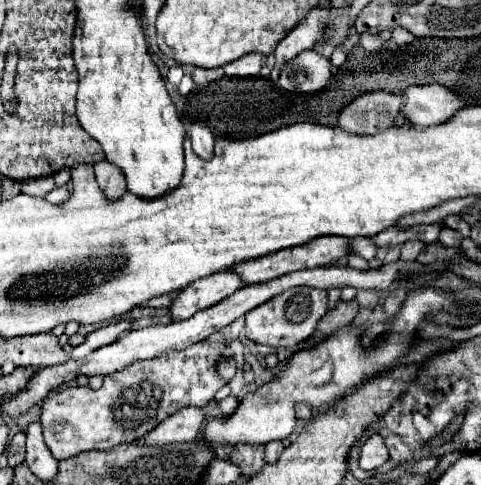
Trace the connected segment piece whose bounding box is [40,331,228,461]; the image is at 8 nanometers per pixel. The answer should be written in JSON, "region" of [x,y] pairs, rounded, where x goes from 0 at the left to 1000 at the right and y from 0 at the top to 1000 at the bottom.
{"region":[[[453,682],[395,720],[341,728],[304,744],[279,744],[279,753],[220,773],[204,806],[183,794],[146,794],[108,810],[91,823],[83,856],[96,922],[121,951],[191,926],[225,930],[249,913],[295,905],[308,889],[378,839],[428,839],[432,827],[445,823],[449,806],[474,790],[449,761],[453,744],[466,736],[466,711],[470,695]]]}

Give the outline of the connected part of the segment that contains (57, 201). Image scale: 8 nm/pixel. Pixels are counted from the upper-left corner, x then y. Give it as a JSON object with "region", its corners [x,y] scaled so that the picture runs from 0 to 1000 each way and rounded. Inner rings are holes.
{"region":[[[112,386],[112,394],[104,394],[96,402],[96,414],[104,414],[108,423],[129,423],[141,414],[141,406],[146,406],[146,398],[137,386]]]}

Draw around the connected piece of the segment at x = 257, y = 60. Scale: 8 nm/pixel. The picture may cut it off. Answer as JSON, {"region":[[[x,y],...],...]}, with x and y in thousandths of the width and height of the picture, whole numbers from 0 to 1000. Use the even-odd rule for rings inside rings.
{"region":[[[516,109],[511,118],[499,118],[495,126],[466,138],[474,159],[532,159],[545,138],[545,113],[541,109]]]}

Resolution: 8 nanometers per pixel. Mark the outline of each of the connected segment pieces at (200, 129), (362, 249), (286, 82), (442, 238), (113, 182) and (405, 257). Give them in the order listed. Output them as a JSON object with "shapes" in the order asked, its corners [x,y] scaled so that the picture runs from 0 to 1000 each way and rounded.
{"shapes":[[[[403,254],[395,262],[395,291],[399,291],[399,307],[416,328],[437,328],[445,320],[445,278],[437,274],[432,262]]],[[[759,489],[728,493],[726,507],[738,524],[753,528],[763,538],[769,538],[780,530],[786,513],[775,491]]],[[[644,101],[624,109],[611,126],[603,126],[603,134],[595,134],[595,142],[586,142],[578,175],[599,192],[649,196],[678,184],[686,155],[686,126]]],[[[919,466],[911,497],[923,505],[923,509],[952,509],[960,501],[960,480],[942,474],[929,466]]],[[[212,332],[195,340],[195,348],[200,348],[204,381],[225,414],[241,414],[262,398],[262,369],[254,365],[254,353],[245,353],[245,344],[229,340],[225,332]]],[[[848,497],[836,505],[836,526],[832,534],[836,538],[865,538],[869,522],[881,513],[881,505],[869,505],[869,497]]]]}

